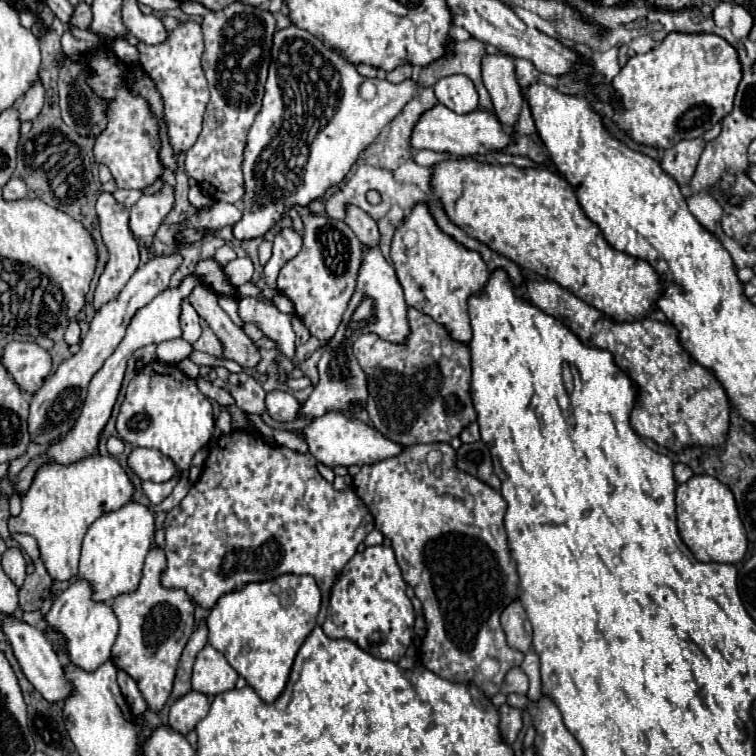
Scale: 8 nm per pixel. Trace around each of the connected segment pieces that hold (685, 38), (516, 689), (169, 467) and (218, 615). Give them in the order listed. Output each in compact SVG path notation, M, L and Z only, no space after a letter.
M669 33L659 47L653 47L649 53L631 57L611 81L615 95L611 121L635 143L643 143L655 149L669 149L681 139L703 137L705 131L709 131L715 123L729 115L739 81L741 65L737 59L737 51L723 37L711 33Z
M513 667L513 669L505 675L505 681L503 681L503 685L501 685L501 693L503 693L503 695L509 695L509 693L527 695L527 689L529 689L529 679L527 679L527 675L525 675L519 667Z
M135 447L127 455L127 465L139 479L151 479L155 483L169 481L175 473L175 465L169 457L161 455L157 449L145 449L145 447Z
M287 573L271 581L245 583L241 589L221 595L213 605L207 617L209 645L225 655L265 703L273 703L285 689L299 647L315 627L319 607L321 593L311 575Z

